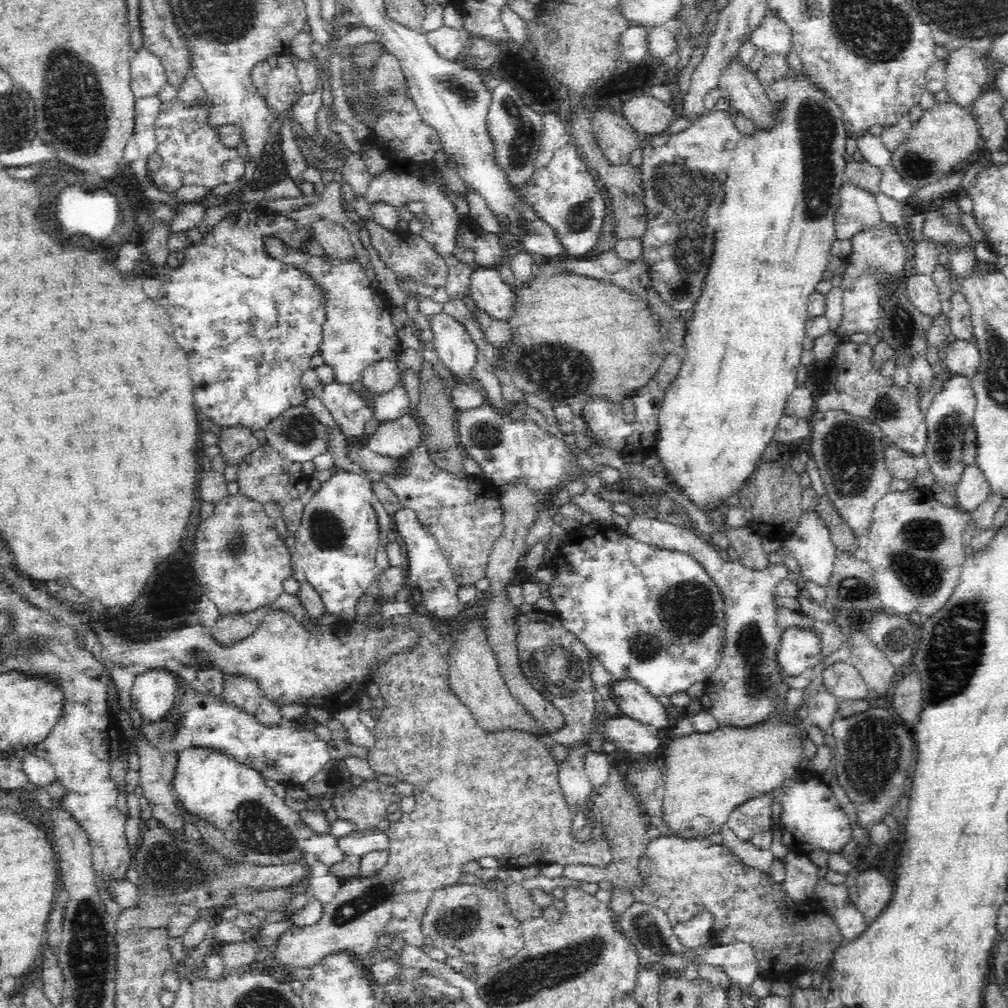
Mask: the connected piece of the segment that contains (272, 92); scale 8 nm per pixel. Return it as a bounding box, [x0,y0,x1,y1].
[264,48,304,112]

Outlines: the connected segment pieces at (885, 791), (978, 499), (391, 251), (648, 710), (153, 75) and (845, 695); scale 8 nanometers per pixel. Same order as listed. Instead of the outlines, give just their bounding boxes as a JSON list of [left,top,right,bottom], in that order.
[[829,708,912,832],[954,463,992,513],[364,219,448,288],[612,680,670,731],[130,44,167,98],[823,660,872,699]]

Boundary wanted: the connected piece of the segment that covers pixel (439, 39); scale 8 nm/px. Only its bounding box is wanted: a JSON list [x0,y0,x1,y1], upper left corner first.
[427,25,471,61]

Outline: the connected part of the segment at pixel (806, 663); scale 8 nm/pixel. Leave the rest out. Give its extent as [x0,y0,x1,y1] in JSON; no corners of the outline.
[778,628,822,676]

